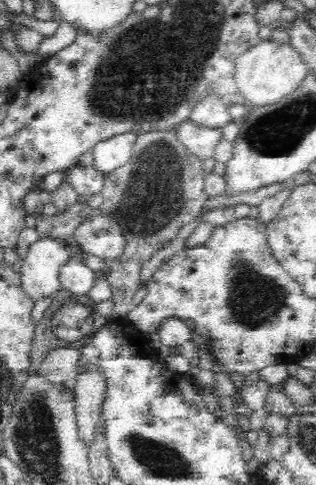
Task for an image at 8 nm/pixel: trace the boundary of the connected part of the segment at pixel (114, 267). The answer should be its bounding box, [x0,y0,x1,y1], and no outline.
[99,125,209,319]

